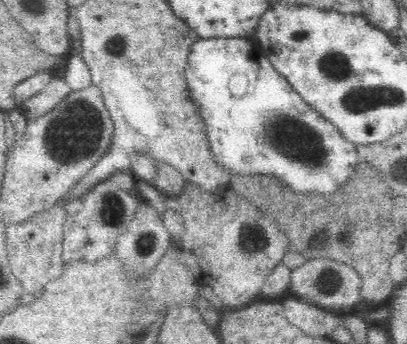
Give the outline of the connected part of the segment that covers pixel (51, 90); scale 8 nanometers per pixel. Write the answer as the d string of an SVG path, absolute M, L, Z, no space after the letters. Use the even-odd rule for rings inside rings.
M53 76L47 87L37 95L29 97L19 107L19 110L23 112L27 119L35 119L53 111L53 108L57 107L69 93L71 93L69 84L63 78Z

